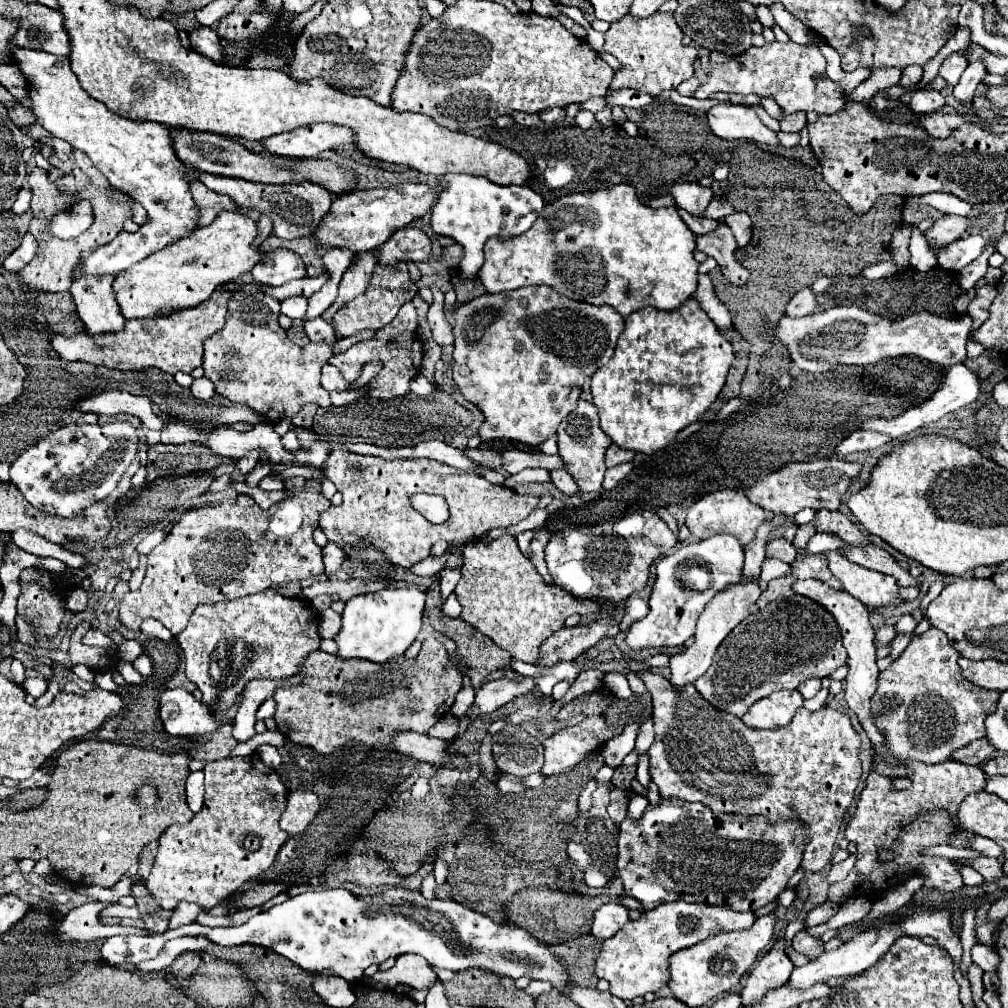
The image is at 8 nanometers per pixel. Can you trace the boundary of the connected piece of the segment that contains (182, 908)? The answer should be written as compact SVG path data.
M180 901L180 903L174 907L174 915L172 915L172 919L170 919L170 929L176 929L176 927L186 925L186 923L194 923L200 911L202 911L200 905L188 903L188 901Z

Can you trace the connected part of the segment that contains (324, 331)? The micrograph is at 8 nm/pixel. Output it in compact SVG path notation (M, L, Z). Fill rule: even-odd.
M316 317L312 321L304 321L304 331L310 337L310 341L322 341L322 339L336 341L334 331L330 329L330 325L322 317Z

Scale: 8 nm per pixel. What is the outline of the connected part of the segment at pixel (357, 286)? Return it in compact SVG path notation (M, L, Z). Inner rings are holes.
M358 253L358 265L350 265L346 269L346 273L342 275L340 281L340 289L338 289L338 299L332 303L332 307L328 311L322 313L322 317L334 325L334 315L338 313L338 309L342 309L348 301L352 301L354 297L362 295L368 289L370 277L374 273L376 261L372 257L372 253Z

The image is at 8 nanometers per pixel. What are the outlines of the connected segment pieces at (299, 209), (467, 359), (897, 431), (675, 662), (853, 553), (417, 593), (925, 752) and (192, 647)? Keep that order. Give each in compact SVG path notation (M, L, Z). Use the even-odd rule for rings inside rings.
M200 173L200 181L208 187L214 189L216 193L232 197L238 209L256 209L262 215L268 215L274 225L274 235L282 239L294 239L302 235L312 235L322 217L328 213L332 205L332 197L326 189L320 185L312 183L284 183L284 185L264 185L264 183L254 183L246 179L234 179L234 177L214 177L210 173Z
M548 285L502 291L502 293L496 293L496 295L486 293L486 295L478 297L478 299L472 299L472 301L460 305L456 309L456 325L454 325L456 341L454 341L454 369L452 369L452 373L454 373L454 381L460 387L464 399L474 403L484 415L484 423L479 428L479 433L468 441L467 447L476 448L482 441L488 441L488 439L514 439L514 441L522 441L526 445L538 447L546 439L554 437L558 425L562 423L562 419L570 411L574 411L574 405L580 399L580 393L582 393L580 383L584 383L588 375L592 375L600 365L604 365L612 357L614 347L616 347L616 339L622 333L622 329L624 329L624 319L614 307L610 307L610 305L590 305L590 303L584 303L584 301L574 301L574 299L564 297L562 293L558 293L556 289L552 289Z
M954 365L954 367L950 367L950 369L946 371L944 385L942 385L926 403L916 405L916 407L908 409L906 413L902 413L900 417L890 419L890 421L886 421L886 419L868 419L868 421L860 423L860 429L870 429L870 431L884 433L884 435L888 435L888 437L892 437L892 439L902 439L904 435L916 431L918 427L926 427L926 425L930 425L930 423L942 419L944 415L948 415L948 413L952 413L952 411L958 411L958 409L962 409L962 407L974 403L976 397L980 395L980 387L982 387L982 381L980 381L980 377L978 377L976 371L968 369L966 365Z
M742 575L740 581L736 581L734 585L726 587L724 591L718 591L718 595L706 605L702 617L698 619L696 635L694 635L696 641L694 641L686 651L682 651L682 653L678 653L678 655L674 655L674 657L670 659L670 671L672 671L670 681L672 681L674 687L680 689L680 687L684 687L686 683L694 683L700 675L704 675L704 673L708 671L708 667L712 665L712 657L714 657L718 645L724 641L724 637L726 637L742 619L746 619L746 617L750 615L750 607L758 601L760 595L762 595L760 579L758 579L758 577L748 579L748 577L744 577L744 575Z
M840 539L840 541L842 541L844 555L846 555L850 561L854 561L854 563L858 563L858 565L864 565L866 569L874 569L874 571L892 575L892 577L898 581L900 587L920 585L916 577L912 577L906 569L898 567L898 563L894 561L894 557L892 557L888 551L880 549L878 545L872 545L872 543L870 543L870 545L860 547L860 545L852 545L852 543L844 541L844 539Z
M416 587L382 589L376 593L352 597L350 601L346 601L342 613L342 627L334 637L338 645L336 657L384 663L388 659L402 655L414 643L422 627L422 613L424 613L424 593Z
M930 627L926 633L914 637L906 651L880 673L878 677L878 691L870 699L870 711L874 713L874 723L878 731L884 735L888 755L898 761L896 767L890 767L882 759L878 763L872 763L872 769L882 773L884 777L904 777L908 773L908 761L920 761L920 763L942 763L950 757L950 753L962 745L968 745L974 739L982 739L986 735L984 731L984 719L996 709L998 691L982 689L968 679L964 679L962 669L958 665L960 653L950 645L946 633Z
M266 589L248 597L198 605L176 641L186 655L186 677L196 683L204 695L202 703L208 705L212 699L218 699L218 709L214 713L222 713L238 699L238 693L246 681L292 677L298 671L302 659L320 647L322 639L318 635L318 615L310 603L300 603L300 599L290 599L272 589Z

